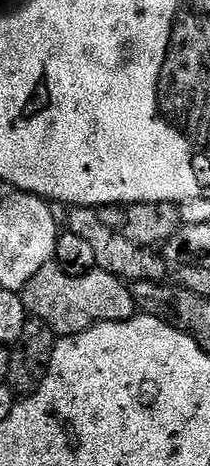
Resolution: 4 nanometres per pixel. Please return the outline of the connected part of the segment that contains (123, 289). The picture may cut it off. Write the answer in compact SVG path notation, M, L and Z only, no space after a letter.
M54 262L46 263L41 270L33 273L33 277L23 287L21 298L28 316L45 321L45 325L59 337L88 331L96 323L120 323L123 319L132 318L137 311L130 286L119 277L100 269L84 275L70 275L56 267Z

